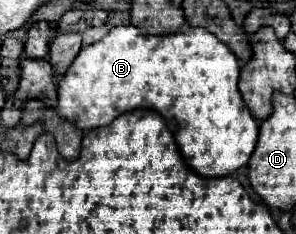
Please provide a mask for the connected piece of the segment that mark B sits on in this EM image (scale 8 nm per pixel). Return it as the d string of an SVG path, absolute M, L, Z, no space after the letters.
M112 27L102 41L84 47L58 83L56 111L64 121L82 131L110 125L118 115L134 109L156 111L172 131L186 165L204 177L226 177L248 163L258 139L258 123L246 109L238 91L240 63L230 49L202 27L186 33L146 37L138 27Z

